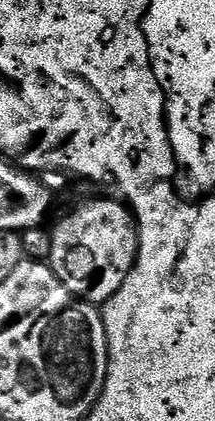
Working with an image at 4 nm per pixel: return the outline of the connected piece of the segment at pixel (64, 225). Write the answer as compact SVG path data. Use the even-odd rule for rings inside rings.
M102 199L79 205L56 223L51 235L51 270L69 287L73 296L101 307L117 291L135 266L139 231L130 209L121 201Z

